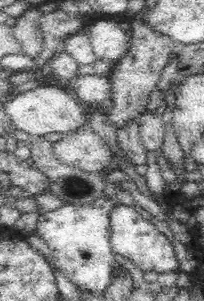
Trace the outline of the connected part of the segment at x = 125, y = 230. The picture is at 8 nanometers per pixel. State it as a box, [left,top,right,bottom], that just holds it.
[110,205,182,273]

